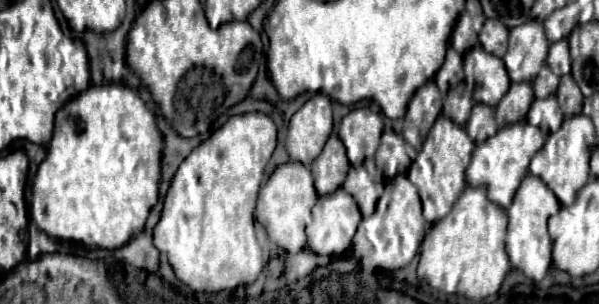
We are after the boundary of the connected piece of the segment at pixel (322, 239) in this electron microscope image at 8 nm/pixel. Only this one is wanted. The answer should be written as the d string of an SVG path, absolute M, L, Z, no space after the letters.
M338 189L332 195L320 197L312 209L312 223L306 227L308 249L318 255L342 255L350 247L360 219L358 205L350 195L346 195L346 191Z

